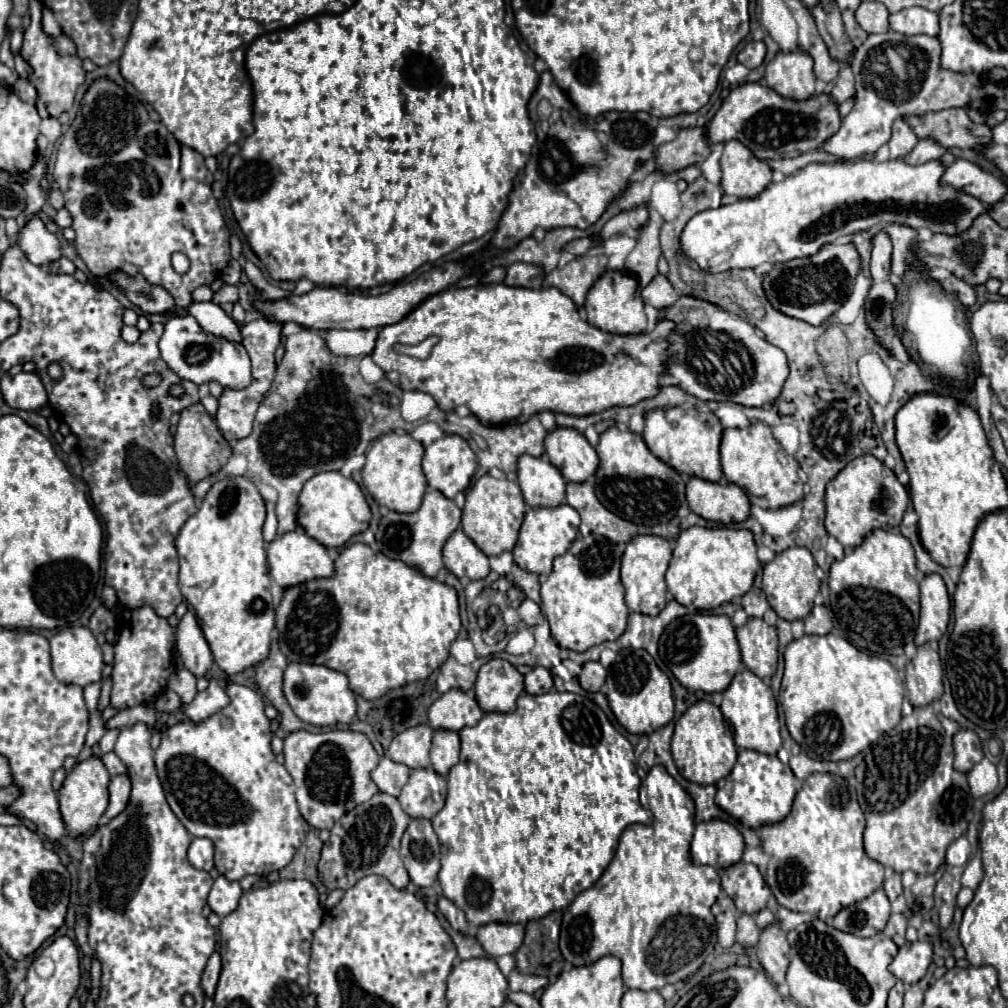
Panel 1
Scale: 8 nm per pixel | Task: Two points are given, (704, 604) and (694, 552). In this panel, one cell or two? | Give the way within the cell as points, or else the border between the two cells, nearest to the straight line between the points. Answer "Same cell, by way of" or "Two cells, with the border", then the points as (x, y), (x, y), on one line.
Same cell, by way of (703, 593)

